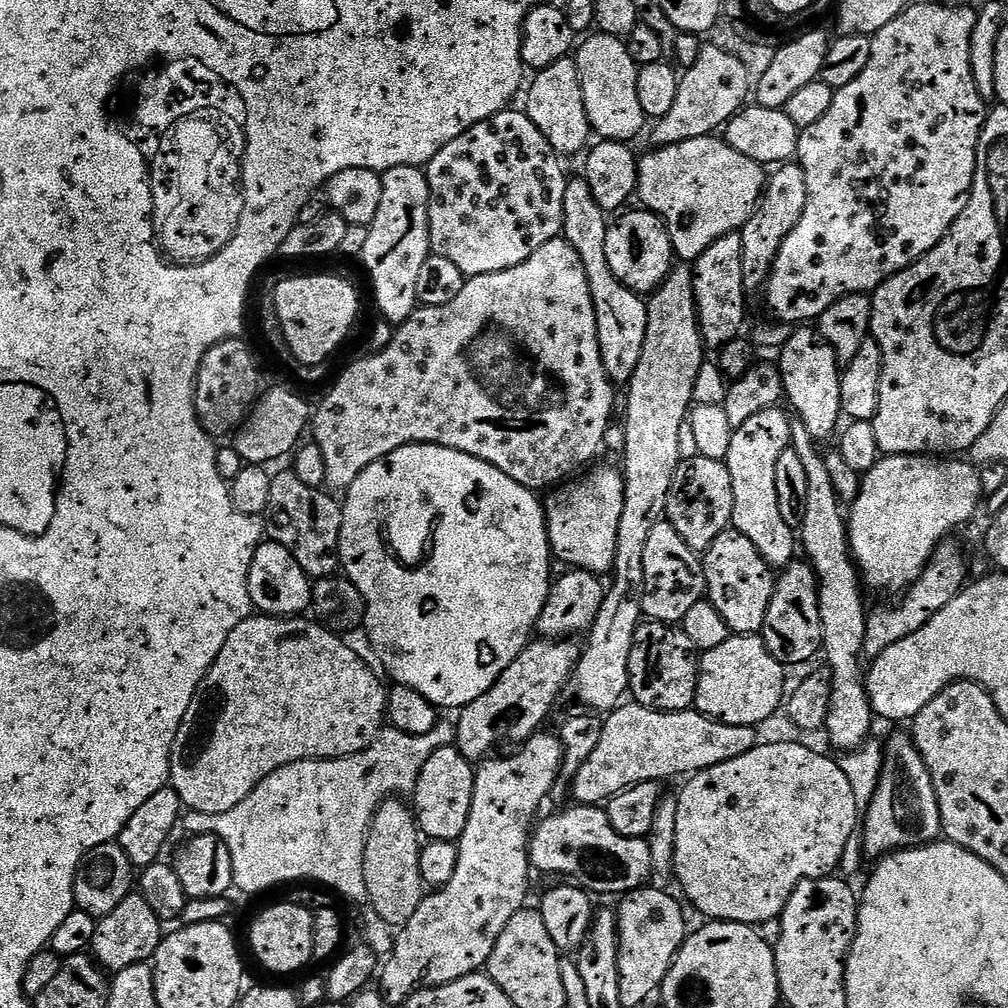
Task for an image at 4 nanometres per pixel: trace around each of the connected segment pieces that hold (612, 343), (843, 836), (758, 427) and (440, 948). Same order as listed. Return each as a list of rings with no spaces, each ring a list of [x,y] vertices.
[[[569,179],[565,183],[562,222],[563,239],[568,240],[570,246],[574,246],[586,272],[586,282],[594,302],[598,346],[604,369],[613,385],[627,386],[632,383],[632,375],[642,358],[642,346],[648,325],[648,305],[645,297],[639,292],[631,292],[625,284],[618,282],[618,278],[614,278],[614,270],[610,270],[610,262],[606,262],[606,234],[609,221],[605,212],[594,202],[587,180]]]
[[[757,743],[746,754],[738,758],[730,758],[730,762],[722,762],[713,768],[707,768],[695,773],[687,781],[688,784],[681,792],[678,792],[678,826],[674,834],[674,858],[672,859],[672,871],[675,883],[684,887],[688,895],[687,903],[697,908],[709,921],[729,920],[739,924],[761,926],[767,920],[775,921],[784,911],[786,902],[793,890],[803,880],[821,880],[823,876],[832,876],[840,867],[840,859],[846,850],[846,846],[858,832],[858,805],[854,798],[854,790],[850,786],[850,778],[842,774],[839,763],[835,759],[823,756],[804,744],[764,744]]]
[[[777,406],[754,414],[754,418],[734,429],[726,461],[734,494],[731,527],[746,534],[746,538],[754,542],[758,554],[762,554],[765,562],[776,570],[787,568],[793,563],[795,556],[792,555],[798,552],[797,533],[784,521],[778,506],[778,458],[789,451],[793,426],[789,413],[782,409]]]
[[[537,734],[525,740],[522,747],[505,760],[488,758],[475,769],[469,821],[458,841],[458,870],[454,870],[454,878],[450,878],[446,887],[425,895],[418,910],[414,910],[414,918],[399,929],[400,937],[392,948],[392,957],[385,968],[383,965],[378,976],[378,988],[385,1005],[403,1006],[418,989],[440,988],[443,984],[481,971],[487,965],[502,930],[506,930],[506,922],[510,922],[510,918],[520,911],[520,860],[516,856],[500,856],[500,836],[516,836],[520,832],[520,792],[548,794],[555,784],[560,768],[561,745],[555,735],[544,735]]]

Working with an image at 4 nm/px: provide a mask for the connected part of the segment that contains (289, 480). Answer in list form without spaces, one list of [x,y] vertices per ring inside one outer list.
[[[276,472],[270,486],[270,502],[264,511],[266,536],[273,544],[286,546],[294,554],[294,562],[313,581],[337,575],[340,568],[340,535],[344,509],[341,501],[327,491],[305,486],[293,472]]]

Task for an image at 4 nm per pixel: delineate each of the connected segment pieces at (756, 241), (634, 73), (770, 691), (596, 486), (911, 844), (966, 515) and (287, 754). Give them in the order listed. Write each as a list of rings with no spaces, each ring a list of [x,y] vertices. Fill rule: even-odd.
[[[785,162],[775,169],[776,172],[767,177],[764,192],[760,196],[756,209],[744,227],[740,229],[742,238],[742,274],[745,289],[763,289],[768,275],[772,273],[774,262],[778,258],[778,250],[782,250],[782,242],[798,226],[798,218],[802,218],[802,210],[806,208],[808,191],[806,178],[799,163]]]
[[[603,34],[589,35],[584,45],[577,47],[574,52],[578,78],[582,88],[582,98],[588,122],[593,133],[604,140],[618,140],[621,142],[632,142],[632,139],[644,128],[646,117],[642,106],[638,102],[638,65],[627,52],[625,41],[618,36],[606,36]]]
[[[732,634],[726,642],[722,642],[722,646],[714,646],[714,650],[703,653],[698,660],[700,666],[700,676],[696,680],[696,703],[695,711],[701,712],[703,716],[708,716],[712,720],[721,720],[724,724],[733,724],[734,726],[760,726],[763,720],[768,720],[776,711],[781,711],[782,705],[786,700],[786,688],[784,692],[784,672],[785,665],[779,664],[777,660],[770,654],[770,650],[764,644],[764,637],[760,634]]]
[[[589,467],[583,474],[549,491],[548,500],[546,496],[543,501],[544,517],[548,523],[548,545],[559,563],[561,560],[568,564],[564,566],[571,566],[589,574],[608,574],[616,561],[618,522],[622,522],[624,505],[624,473],[619,467],[596,467]]]
[[[907,731],[896,732],[883,745],[884,765],[874,798],[862,816],[862,852],[865,857],[879,858],[902,848],[921,848],[942,836],[940,811],[926,762]]]
[[[885,455],[872,467],[869,472],[863,473],[860,482],[860,493],[858,498],[851,501],[850,511],[847,513],[848,522],[848,546],[852,550],[852,559],[860,573],[860,579],[865,585],[873,584],[876,588],[900,588],[907,590],[911,588],[914,577],[924,573],[924,568],[931,562],[939,544],[944,543],[953,535],[955,528],[960,528],[976,512],[976,507],[982,504],[982,493],[980,486],[980,473],[977,465],[964,458],[937,458],[935,456],[890,456]]]
[[[252,614],[249,620],[233,626],[232,633],[229,636],[227,633],[223,637],[218,658],[213,662],[212,669],[208,671],[206,677],[207,683],[212,683],[224,695],[224,709],[221,710],[220,717],[217,718],[216,725],[212,728],[212,737],[209,738],[204,753],[193,764],[188,764],[185,768],[173,767],[170,773],[170,786],[178,794],[180,803],[185,809],[215,816],[226,814],[226,810],[234,810],[234,806],[238,806],[238,802],[245,800],[265,778],[274,774],[274,770],[278,770],[282,766],[290,766],[294,762],[303,760],[336,760],[340,756],[358,754],[362,749],[372,745],[372,741],[380,735],[386,724],[388,693],[385,685],[380,685],[379,678],[364,665],[363,658],[344,640],[347,639],[343,635],[330,631],[312,618]]]

